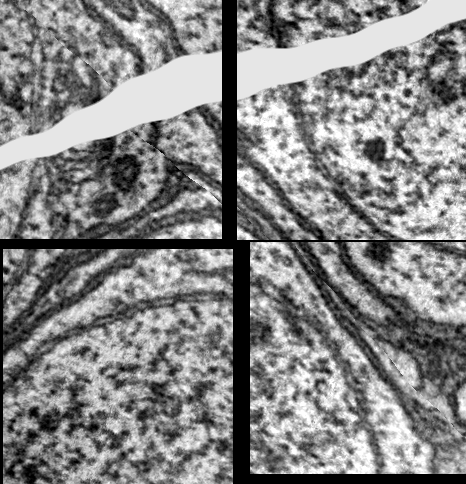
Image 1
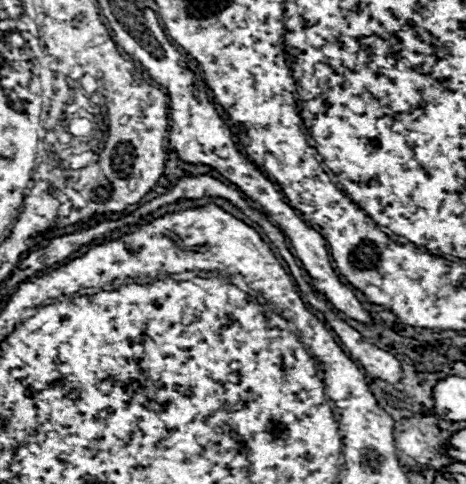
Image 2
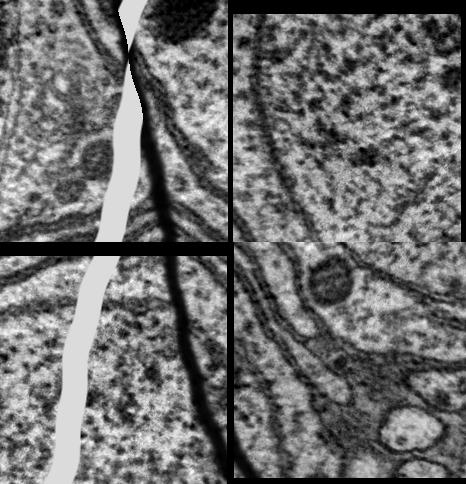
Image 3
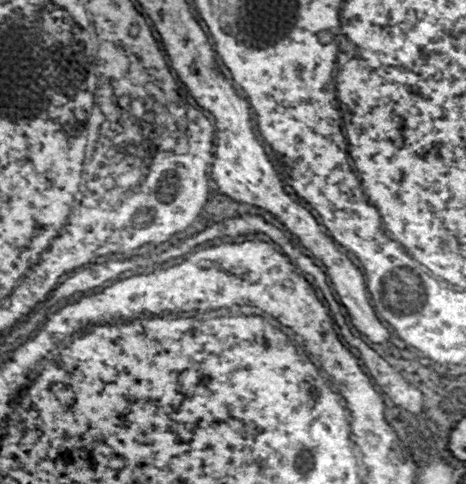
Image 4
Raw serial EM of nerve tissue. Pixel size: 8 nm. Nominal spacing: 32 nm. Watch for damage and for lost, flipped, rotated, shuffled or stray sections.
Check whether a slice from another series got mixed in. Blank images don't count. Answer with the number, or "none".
none

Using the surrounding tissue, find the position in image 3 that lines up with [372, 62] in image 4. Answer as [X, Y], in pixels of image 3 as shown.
[294, 69]

